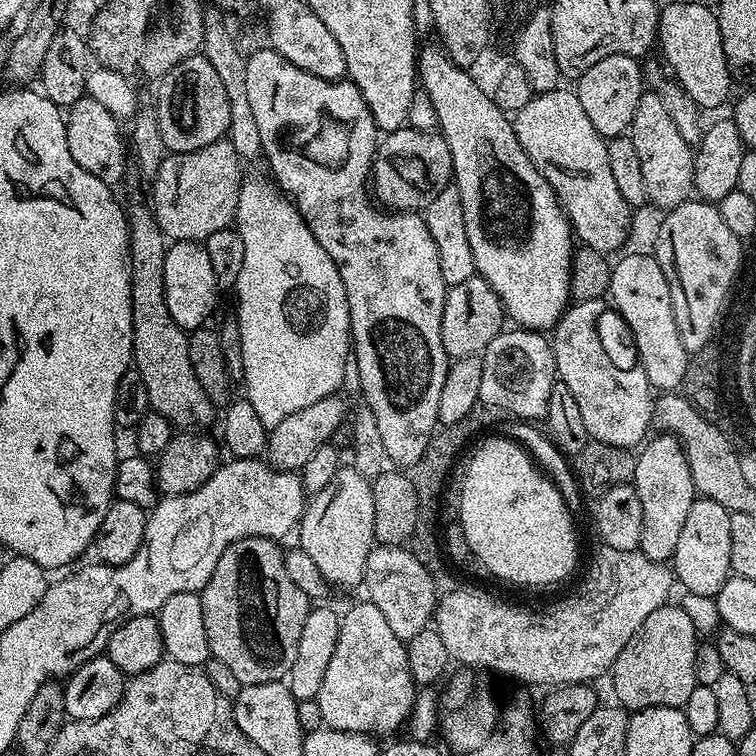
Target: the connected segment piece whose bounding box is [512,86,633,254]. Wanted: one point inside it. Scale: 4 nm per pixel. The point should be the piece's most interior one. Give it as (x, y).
(560, 141)

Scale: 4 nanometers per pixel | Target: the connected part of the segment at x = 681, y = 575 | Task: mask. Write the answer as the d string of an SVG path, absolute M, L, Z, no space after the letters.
M697 498L690 506L690 514L686 514L686 522L682 525L682 534L678 537L678 546L674 550L670 567L685 593L690 595L706 595L716 597L723 583L733 575L730 562L730 518L732 513L719 505L718 502L705 498Z

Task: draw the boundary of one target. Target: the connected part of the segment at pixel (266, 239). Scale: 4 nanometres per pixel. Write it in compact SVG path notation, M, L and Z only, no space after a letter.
M245 179L238 194L235 228L241 246L248 251L236 272L234 312L242 334L242 387L248 391L246 399L254 406L258 418L271 430L287 415L333 395L341 387L352 344L350 310L338 266L334 266L330 254L318 246L318 238L310 234L310 226L306 226L296 205L279 187L264 180Z

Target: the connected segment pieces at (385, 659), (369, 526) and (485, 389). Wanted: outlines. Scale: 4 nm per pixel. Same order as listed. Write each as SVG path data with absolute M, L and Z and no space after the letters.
M363 603L341 615L338 646L334 646L322 690L315 700L322 706L322 718L327 727L381 738L409 723L418 686L412 681L405 641L390 630L386 614L382 614L378 606Z
M341 466L338 474L334 474L334 482L326 486L326 490L315 493L307 501L304 517L298 525L298 547L306 550L310 558L318 565L318 570L324 575L329 585L340 588L352 588L363 585L366 558L370 558L376 535L374 534L374 494L372 480L364 477L353 466Z
M509 327L497 334L480 356L482 362L482 390L480 402L508 410L521 421L540 422L548 415L550 390L558 382L556 359L552 342L547 335L531 328Z

